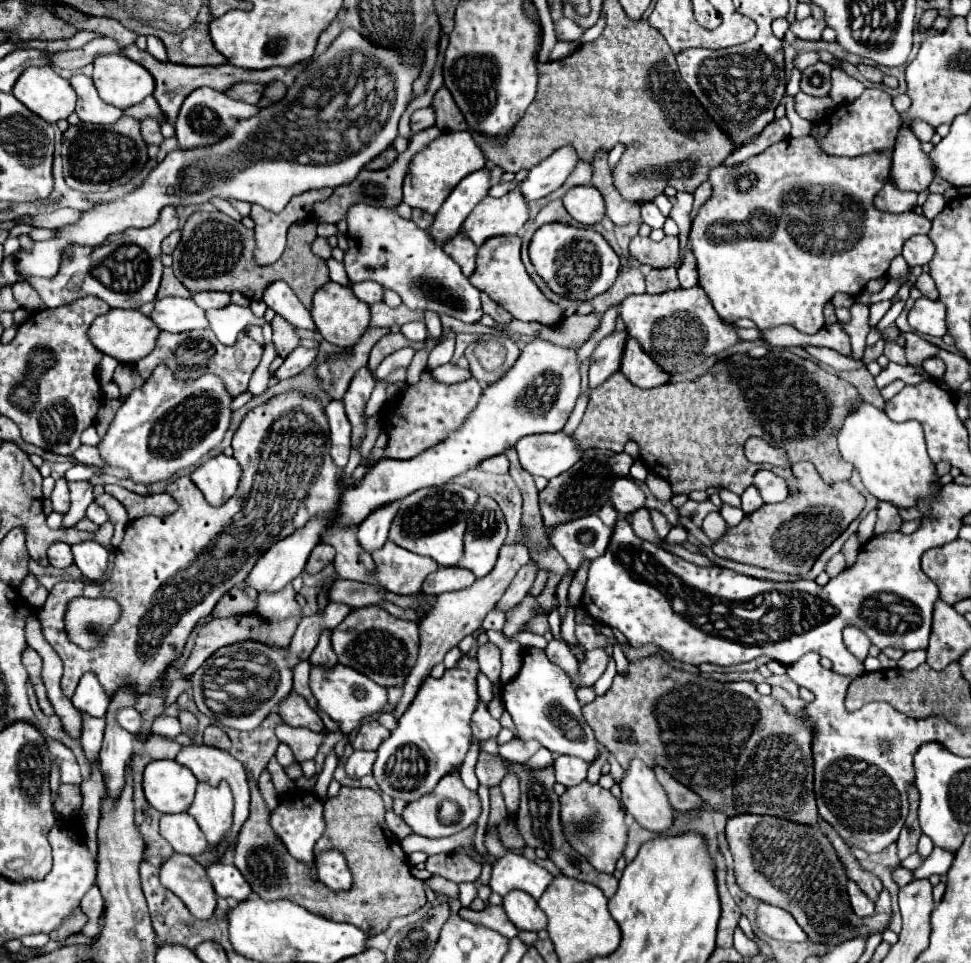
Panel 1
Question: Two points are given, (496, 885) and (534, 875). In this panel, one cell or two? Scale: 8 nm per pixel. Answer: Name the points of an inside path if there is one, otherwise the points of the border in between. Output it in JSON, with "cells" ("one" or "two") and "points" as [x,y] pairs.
{"cells":"one","points":[[530,872]]}

